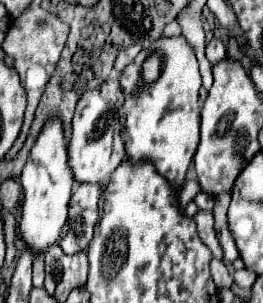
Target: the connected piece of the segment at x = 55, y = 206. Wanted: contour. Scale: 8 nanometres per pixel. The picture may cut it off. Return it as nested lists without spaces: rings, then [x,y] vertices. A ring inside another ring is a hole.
[[[51,120],[51,124],[43,126],[39,132],[31,156],[21,172],[23,184],[23,206],[21,206],[21,222],[19,232],[27,246],[33,252],[45,252],[51,244],[59,240],[61,228],[67,222],[67,204],[71,198],[71,186],[75,178],[71,176],[71,168],[67,166],[67,138],[59,120]]]

